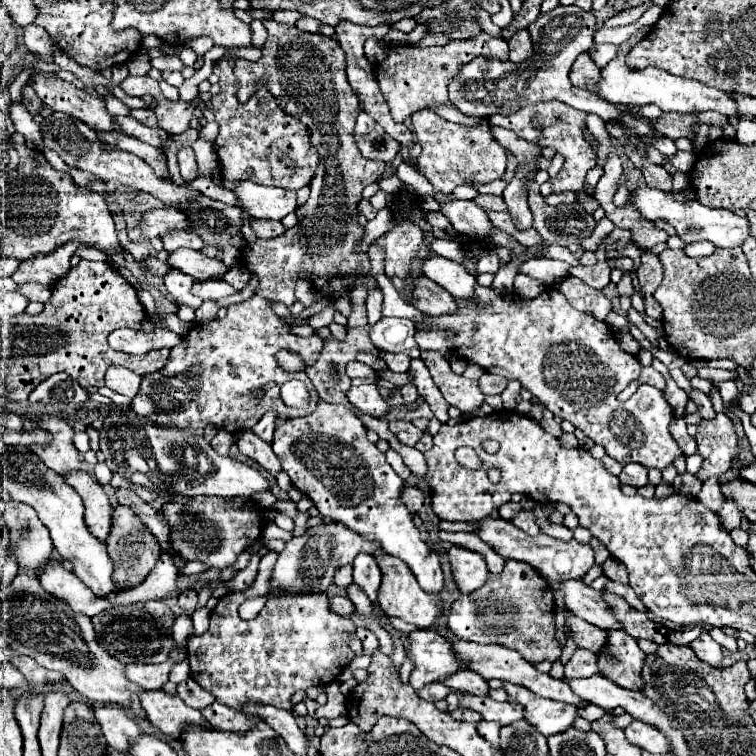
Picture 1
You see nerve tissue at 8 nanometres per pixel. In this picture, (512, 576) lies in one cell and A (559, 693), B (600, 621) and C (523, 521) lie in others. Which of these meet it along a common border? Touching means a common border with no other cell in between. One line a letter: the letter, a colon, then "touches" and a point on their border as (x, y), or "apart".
A: touches (494, 644)
B: touches (550, 586)
C: apart

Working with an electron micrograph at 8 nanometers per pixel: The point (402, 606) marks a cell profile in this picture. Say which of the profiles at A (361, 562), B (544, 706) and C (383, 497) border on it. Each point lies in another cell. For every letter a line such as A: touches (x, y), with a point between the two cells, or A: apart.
A: touches (380, 579)
B: apart
C: touches (411, 572)

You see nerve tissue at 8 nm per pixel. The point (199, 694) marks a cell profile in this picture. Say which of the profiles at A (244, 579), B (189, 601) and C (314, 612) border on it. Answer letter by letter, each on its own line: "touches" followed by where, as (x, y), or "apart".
A: apart
B: apart
C: touches (202, 687)

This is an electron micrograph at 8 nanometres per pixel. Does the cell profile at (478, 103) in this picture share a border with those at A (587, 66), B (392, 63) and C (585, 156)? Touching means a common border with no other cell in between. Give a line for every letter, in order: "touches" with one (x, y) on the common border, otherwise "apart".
A: touches (571, 80)
B: touches (464, 64)
C: touches (537, 102)

